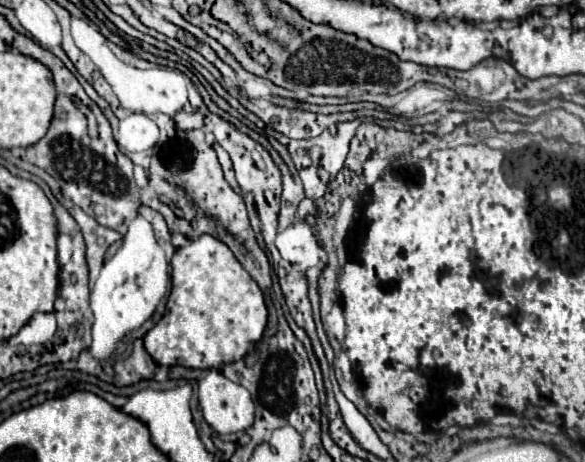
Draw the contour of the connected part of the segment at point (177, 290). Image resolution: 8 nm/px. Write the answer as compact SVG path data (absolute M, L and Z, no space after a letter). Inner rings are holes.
M203 235L197 241L179 247L171 259L171 279L173 291L167 301L169 311L143 337L145 349L155 363L165 367L181 365L191 369L221 369L225 363L239 361L255 349L267 325L267 307L259 285L241 267L241 263L235 259L235 255L227 245L223 245L219 239L211 235Z

